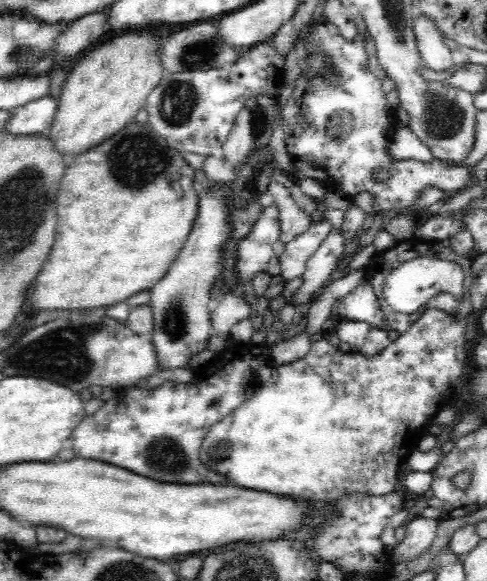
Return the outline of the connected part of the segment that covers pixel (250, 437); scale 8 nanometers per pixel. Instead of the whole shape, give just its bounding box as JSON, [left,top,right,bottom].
[199,309,467,501]

